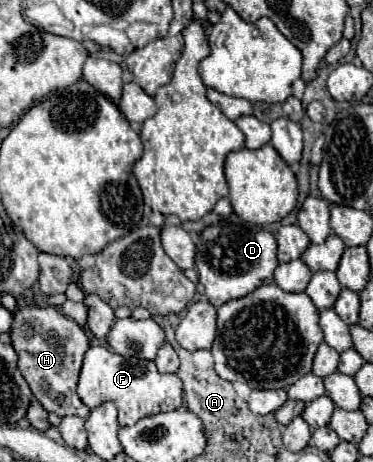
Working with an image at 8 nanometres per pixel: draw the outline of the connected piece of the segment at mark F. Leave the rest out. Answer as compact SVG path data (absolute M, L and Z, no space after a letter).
M97 345L85 353L77 395L89 409L105 401L113 401L119 411L119 425L133 425L143 417L177 409L183 399L183 389L181 379L175 373L159 373L153 361L123 357L103 345Z

